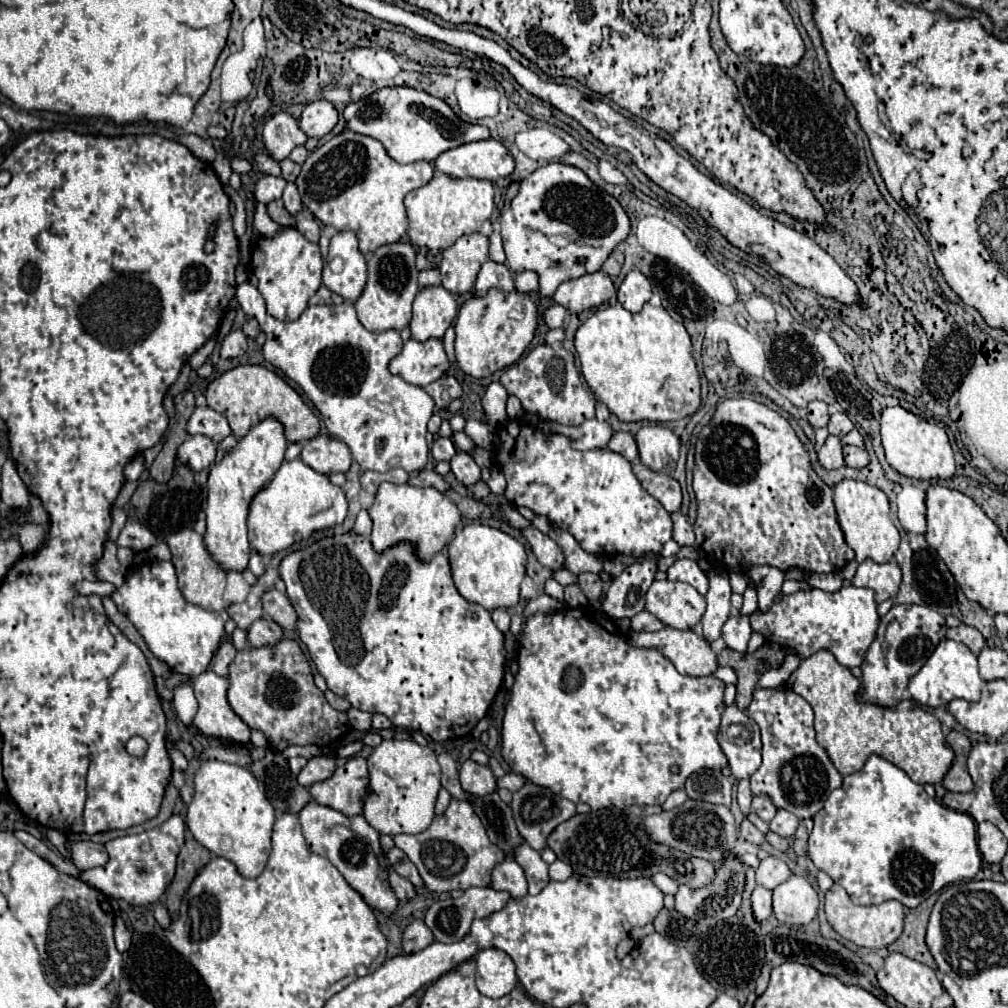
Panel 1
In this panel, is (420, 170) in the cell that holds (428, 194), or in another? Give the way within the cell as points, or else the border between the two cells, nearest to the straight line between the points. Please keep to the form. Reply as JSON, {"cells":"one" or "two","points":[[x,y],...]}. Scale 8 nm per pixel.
{"cells":"two","points":[[406,237],[408,215],[404,204],[405,197],[411,191],[429,183],[434,177],[434,170]]}

